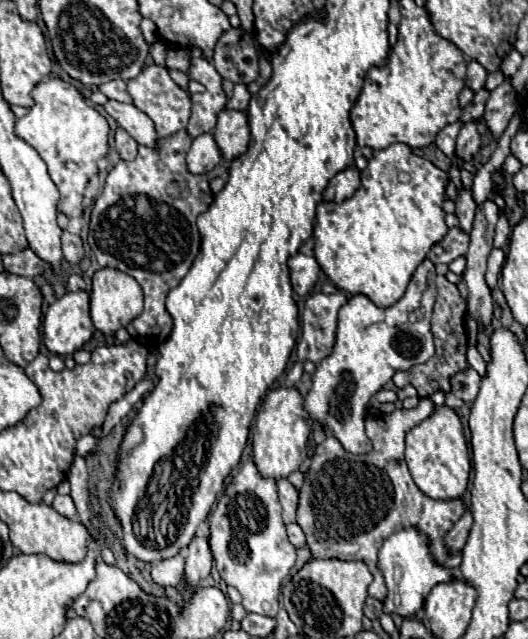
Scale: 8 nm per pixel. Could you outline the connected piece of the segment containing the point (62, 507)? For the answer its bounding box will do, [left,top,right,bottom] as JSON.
[51,494,79,522]

